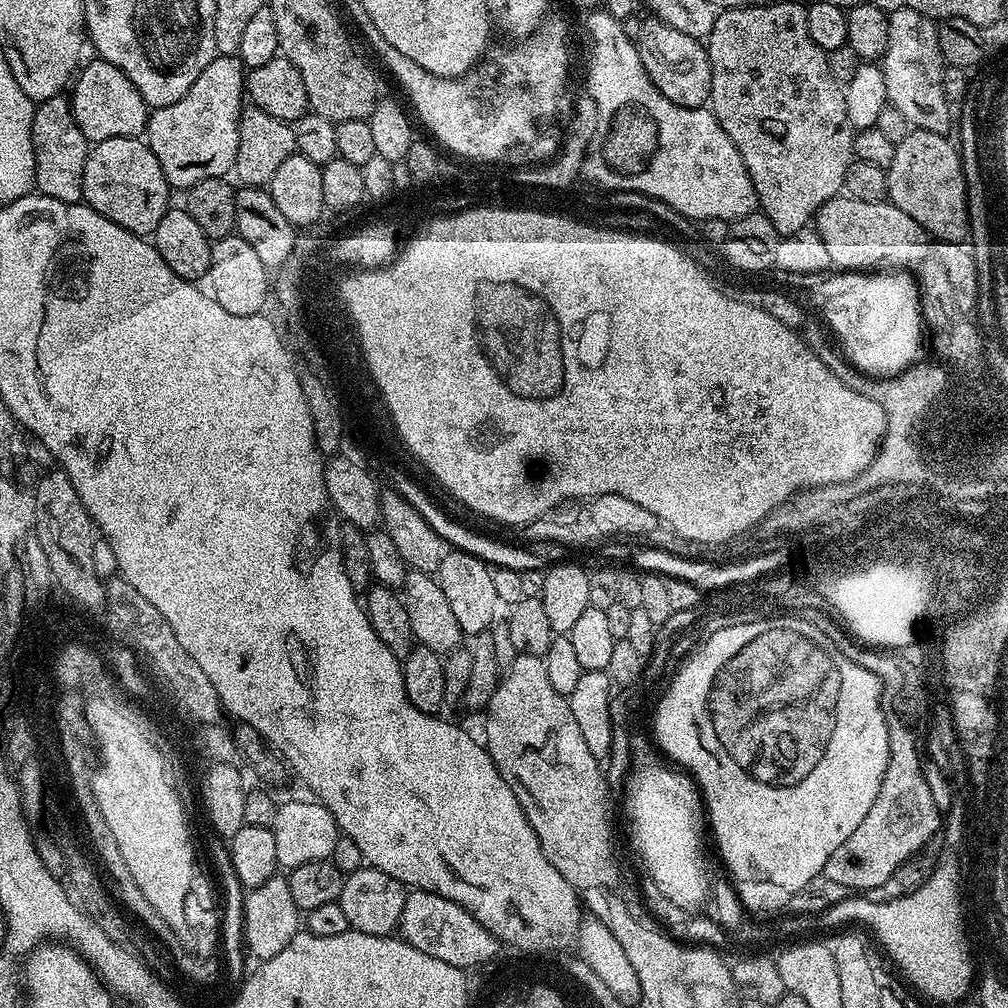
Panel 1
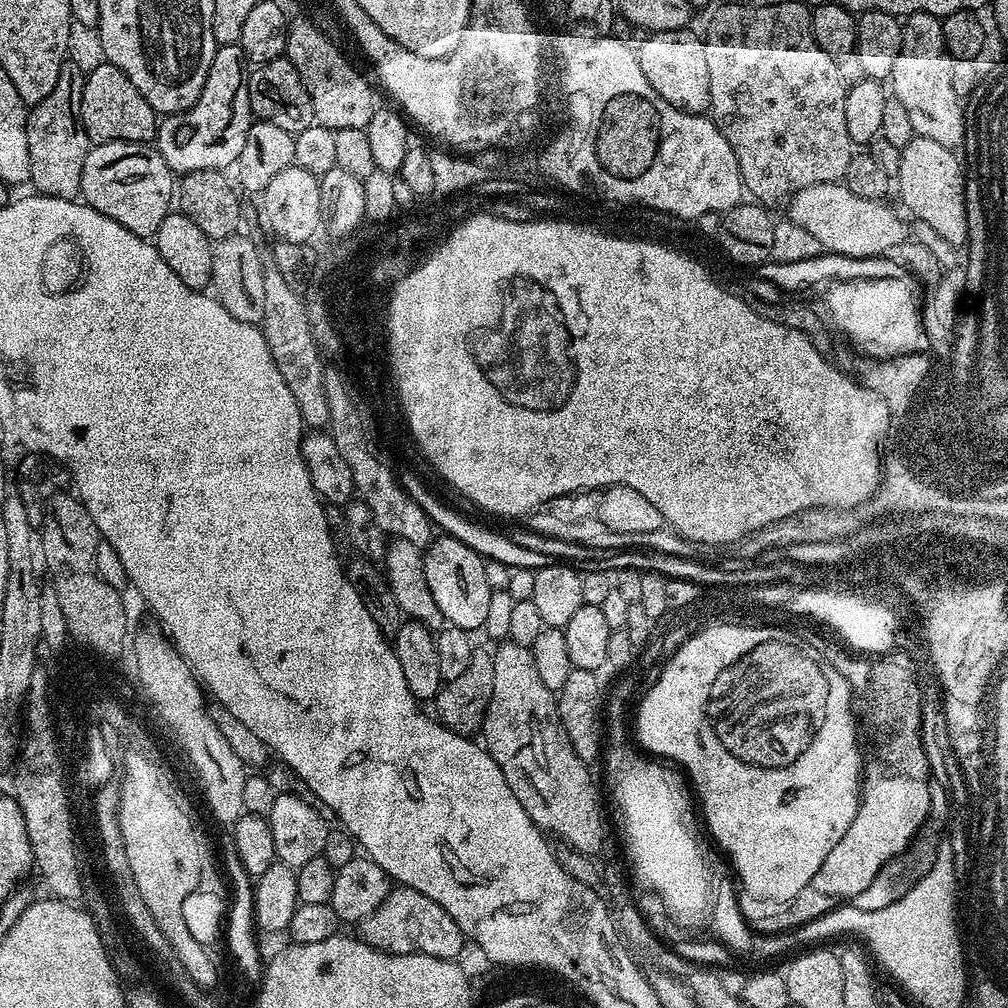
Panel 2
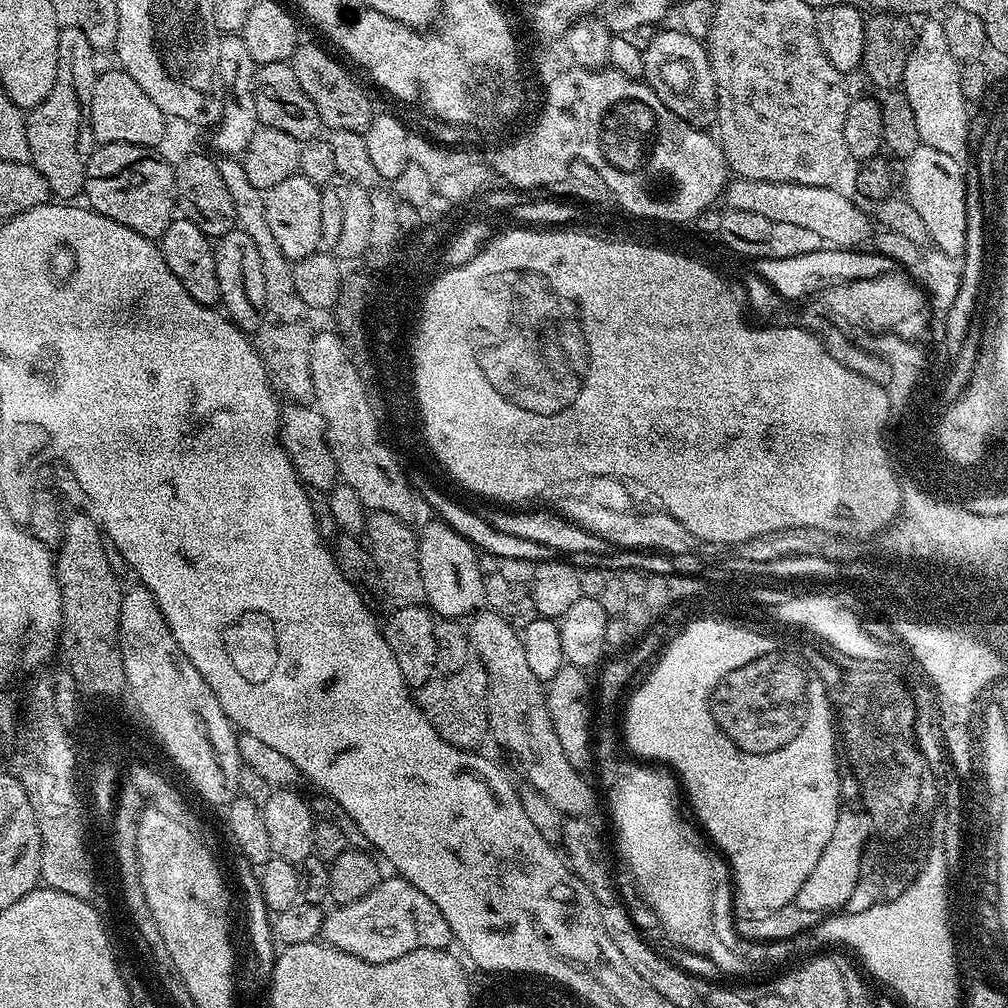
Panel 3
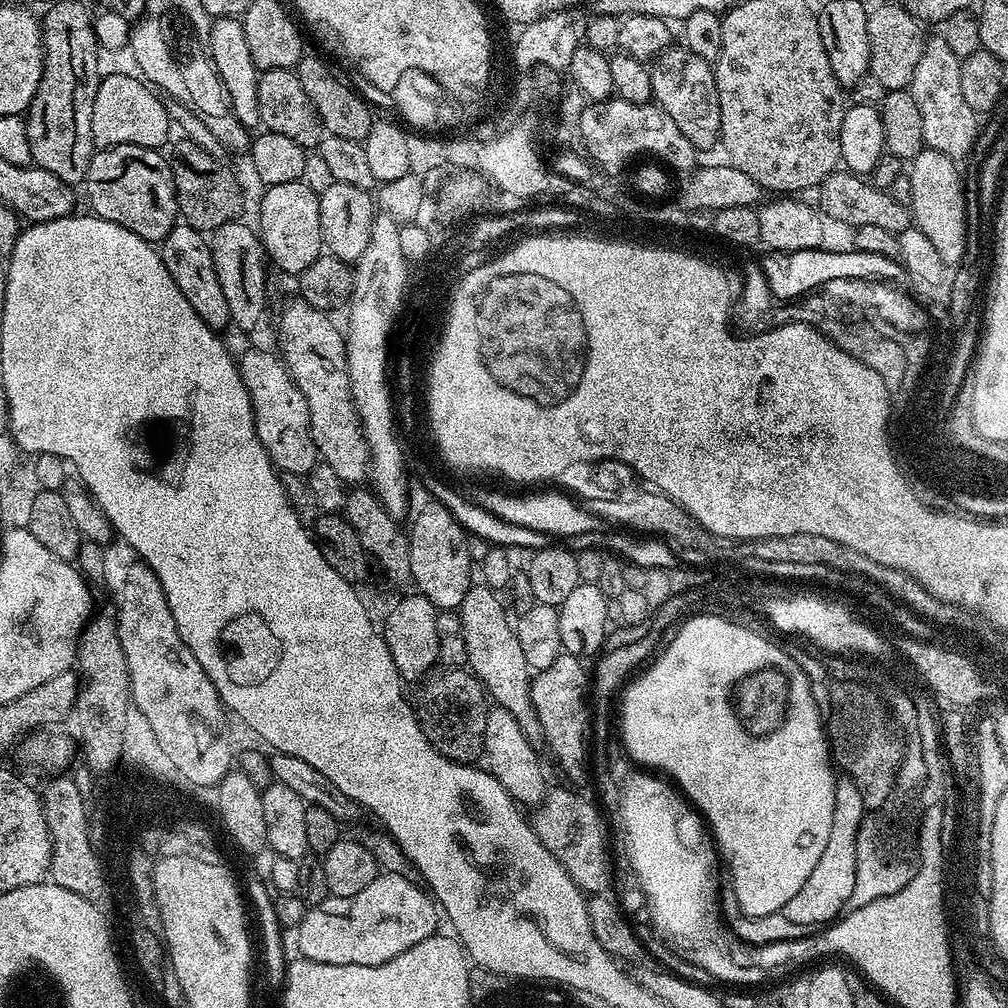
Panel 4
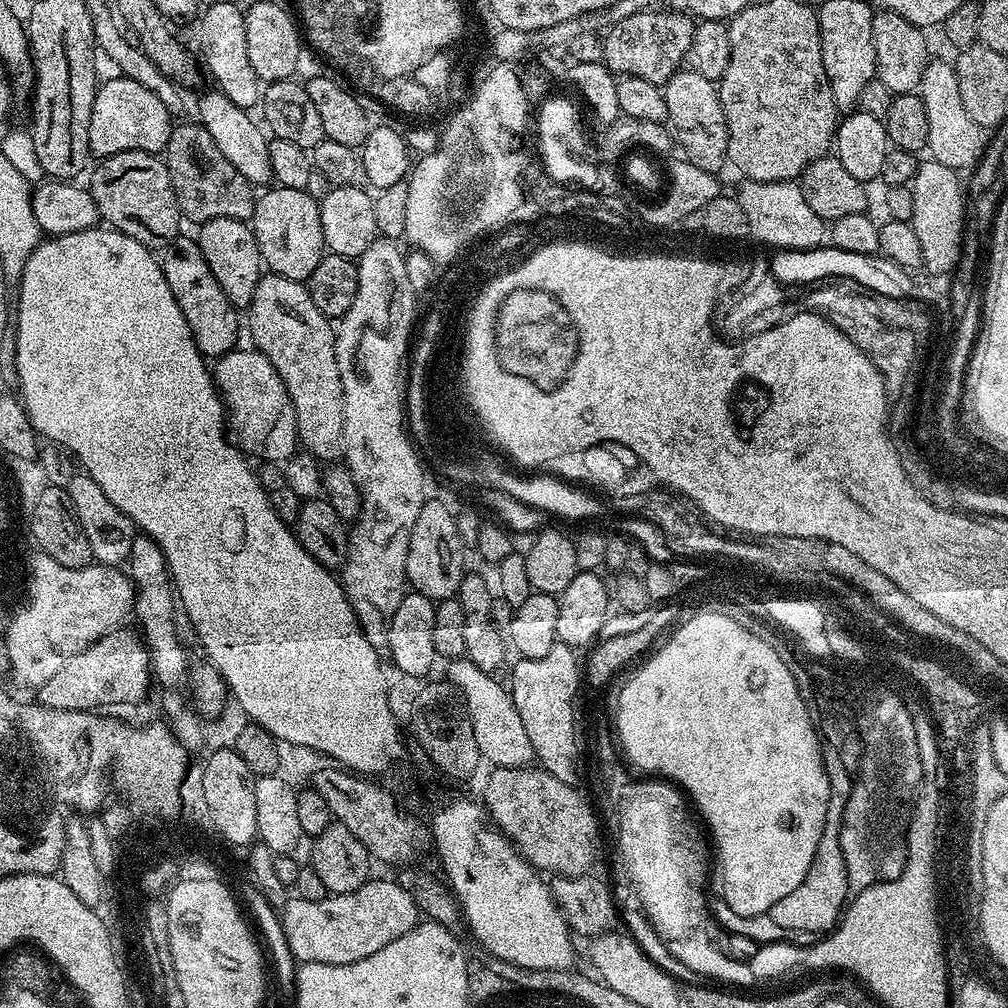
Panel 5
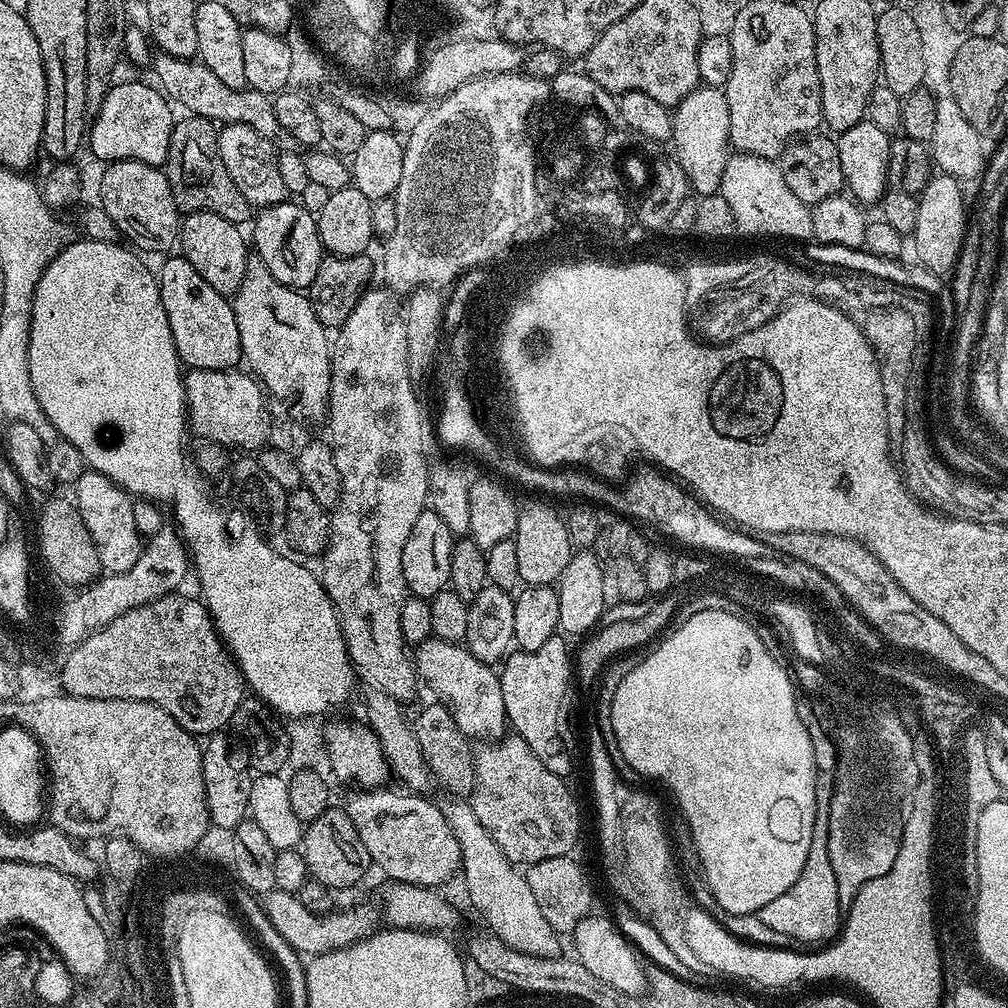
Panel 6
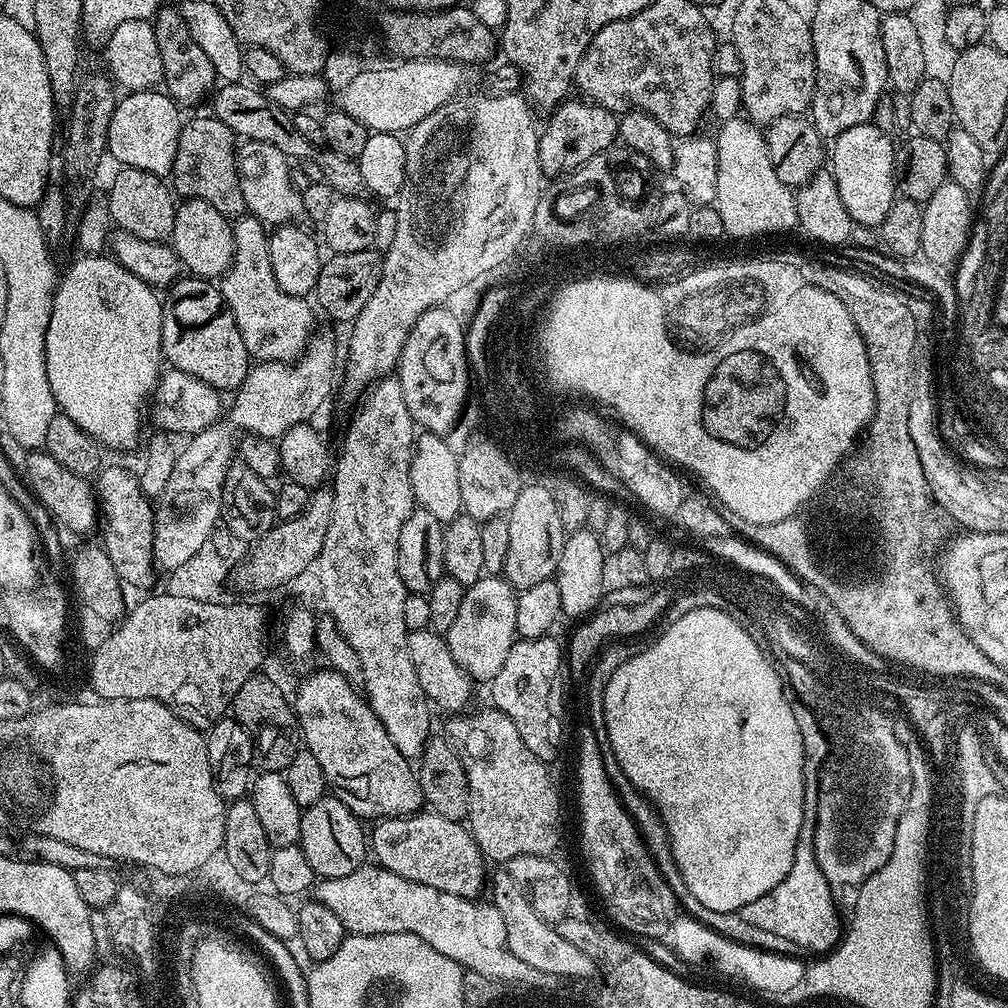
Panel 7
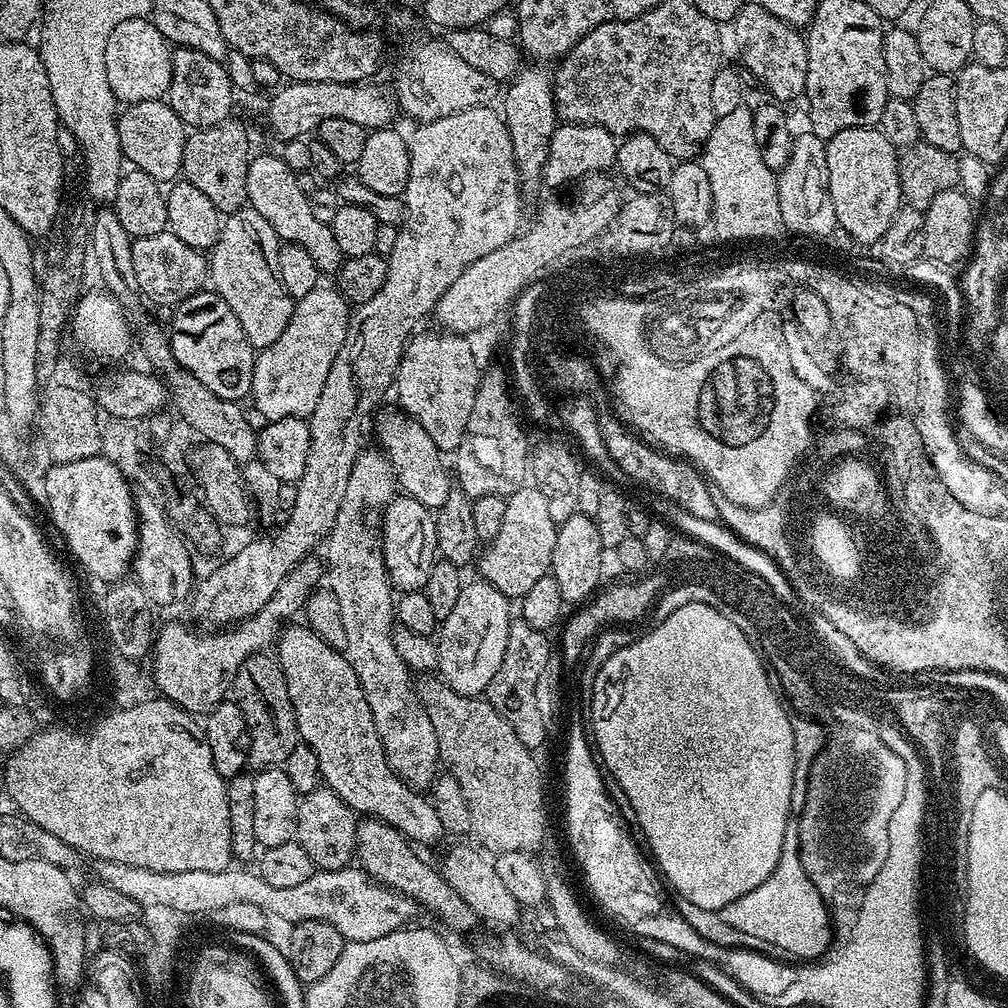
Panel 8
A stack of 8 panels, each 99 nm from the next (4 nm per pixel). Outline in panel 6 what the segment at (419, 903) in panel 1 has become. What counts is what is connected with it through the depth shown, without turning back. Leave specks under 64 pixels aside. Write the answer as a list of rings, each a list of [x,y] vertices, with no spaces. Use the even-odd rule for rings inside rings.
[[[273,890],[263,897],[262,905],[274,929],[282,934],[296,952],[308,958],[357,944],[359,940],[364,940],[377,931],[382,920],[381,913],[377,909],[375,912],[368,904],[356,904],[341,912],[333,910],[327,916],[316,916],[313,912],[308,912],[306,906],[302,906],[299,895],[279,890]]]

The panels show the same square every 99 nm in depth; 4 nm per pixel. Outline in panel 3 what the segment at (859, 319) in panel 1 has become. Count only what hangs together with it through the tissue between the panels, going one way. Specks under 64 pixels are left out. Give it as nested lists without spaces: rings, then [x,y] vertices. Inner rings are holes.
[[[895,270],[883,276],[833,283],[823,293],[824,304],[829,308],[827,311],[845,325],[853,324],[871,332],[892,333],[904,340],[919,341],[919,336],[924,336],[928,332],[929,297],[917,281],[916,285],[910,277],[903,274],[903,271]]]

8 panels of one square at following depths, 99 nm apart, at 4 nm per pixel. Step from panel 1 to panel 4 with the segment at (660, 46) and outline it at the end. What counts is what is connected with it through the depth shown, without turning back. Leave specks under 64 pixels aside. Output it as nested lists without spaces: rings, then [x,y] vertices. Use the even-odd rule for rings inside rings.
[[[669,46],[651,61],[652,100],[670,118],[674,118],[674,126],[686,134],[686,138],[698,150],[704,150],[711,144],[715,145],[720,139],[720,107],[718,106],[718,90],[716,89],[716,73],[713,65],[692,53],[687,47]]]

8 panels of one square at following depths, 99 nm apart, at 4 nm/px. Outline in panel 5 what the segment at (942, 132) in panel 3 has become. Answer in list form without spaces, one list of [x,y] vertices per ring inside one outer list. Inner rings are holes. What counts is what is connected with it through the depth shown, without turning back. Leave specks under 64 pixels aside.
[[[933,59],[922,74],[918,94],[922,98],[922,106],[926,106],[926,119],[930,125],[927,151],[931,159],[957,170],[975,168],[984,154],[986,132],[978,126],[978,122],[974,122],[974,118],[970,118],[962,102],[962,90],[958,90],[955,67],[949,61],[947,64],[944,60]]]

